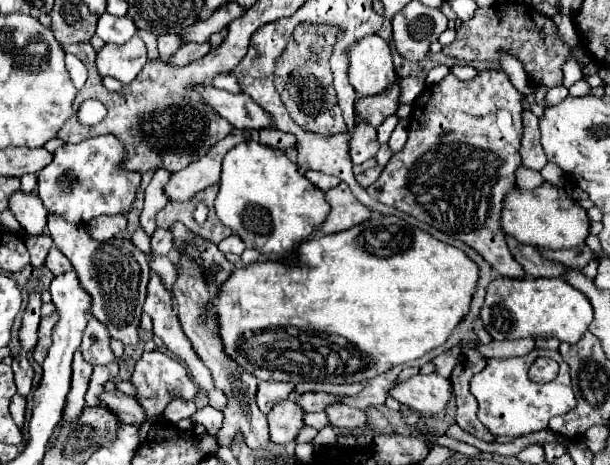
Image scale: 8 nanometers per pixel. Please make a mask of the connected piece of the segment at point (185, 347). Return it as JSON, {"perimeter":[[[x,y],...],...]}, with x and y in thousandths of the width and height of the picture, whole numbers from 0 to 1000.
{"perimeter":[[[249,589],[249,594],[246,594],[246,606],[243,606],[243,637],[239,637],[239,649],[236,649],[236,671],[239,671],[239,675],[249,684],[249,692],[252,692],[252,710],[249,710],[249,714],[252,714],[259,727],[269,731],[269,740],[275,744],[279,757],[292,761],[292,766],[308,783],[311,804],[315,804],[315,817],[318,817],[328,834],[334,834],[334,839],[341,843],[343,871],[357,877],[357,882],[367,882],[367,877],[370,877],[370,852],[364,847],[364,841],[351,834],[344,796],[331,783],[331,774],[325,770],[325,761],[315,753],[311,731],[305,727],[305,718],[302,718],[298,705],[295,705],[295,692],[292,692],[292,680],[289,680],[289,662],[285,662],[282,628],[272,624],[272,615],[266,611],[266,602],[262,602],[259,589]]]}

